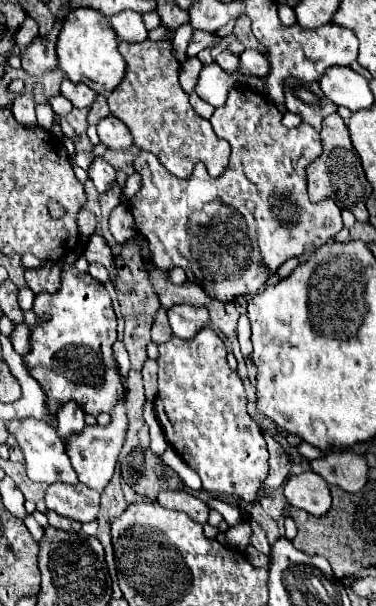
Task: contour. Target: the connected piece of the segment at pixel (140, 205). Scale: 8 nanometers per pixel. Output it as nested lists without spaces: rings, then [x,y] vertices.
[[[247,86],[233,88],[225,106],[217,108],[211,116],[215,134],[225,138],[233,148],[229,166],[219,178],[209,178],[205,170],[195,170],[191,178],[181,180],[167,172],[167,168],[153,154],[141,152],[137,156],[135,168],[143,176],[143,186],[129,200],[129,206],[137,230],[149,242],[149,250],[157,268],[171,270],[181,266],[187,274],[187,280],[199,282],[209,296],[217,298],[219,302],[231,302],[237,298],[247,300],[253,296],[253,292],[265,288],[269,276],[273,276],[285,260],[313,254],[343,228],[341,208],[333,198],[313,204],[307,194],[306,167],[323,152],[319,134],[305,122],[297,128],[285,128],[281,118],[283,114],[265,94]]]

